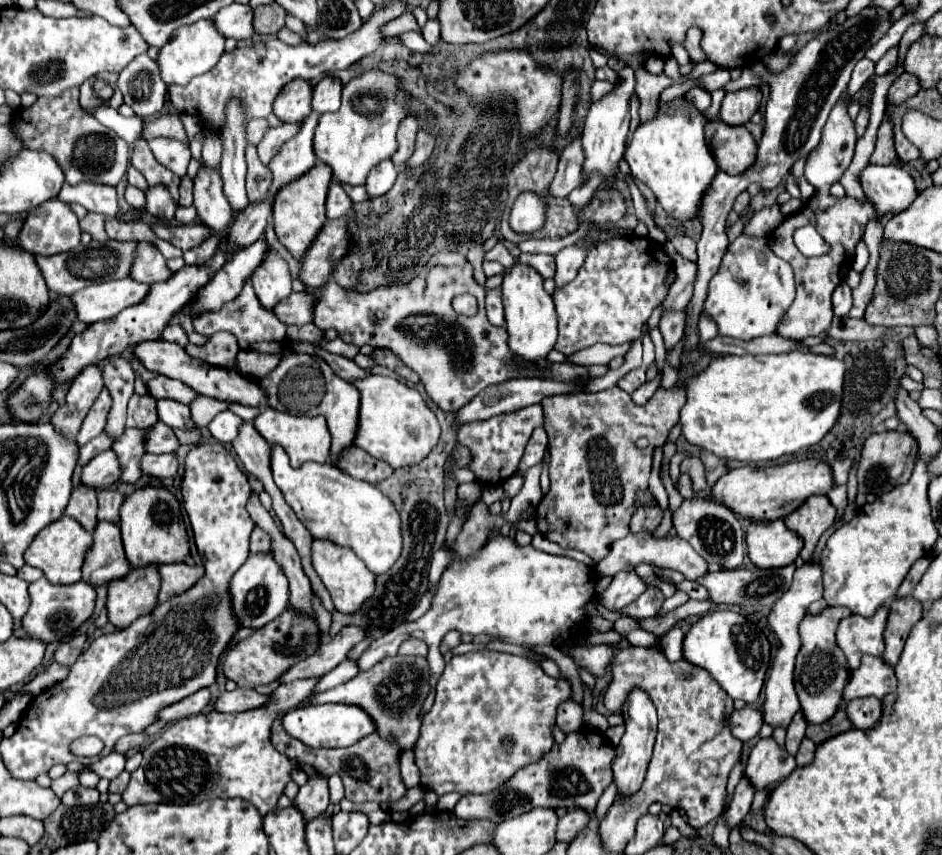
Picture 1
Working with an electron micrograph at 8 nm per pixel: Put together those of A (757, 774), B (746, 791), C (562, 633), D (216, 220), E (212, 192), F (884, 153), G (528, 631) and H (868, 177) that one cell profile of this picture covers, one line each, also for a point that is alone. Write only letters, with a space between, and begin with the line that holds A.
A
B
C G
D E
F
H

